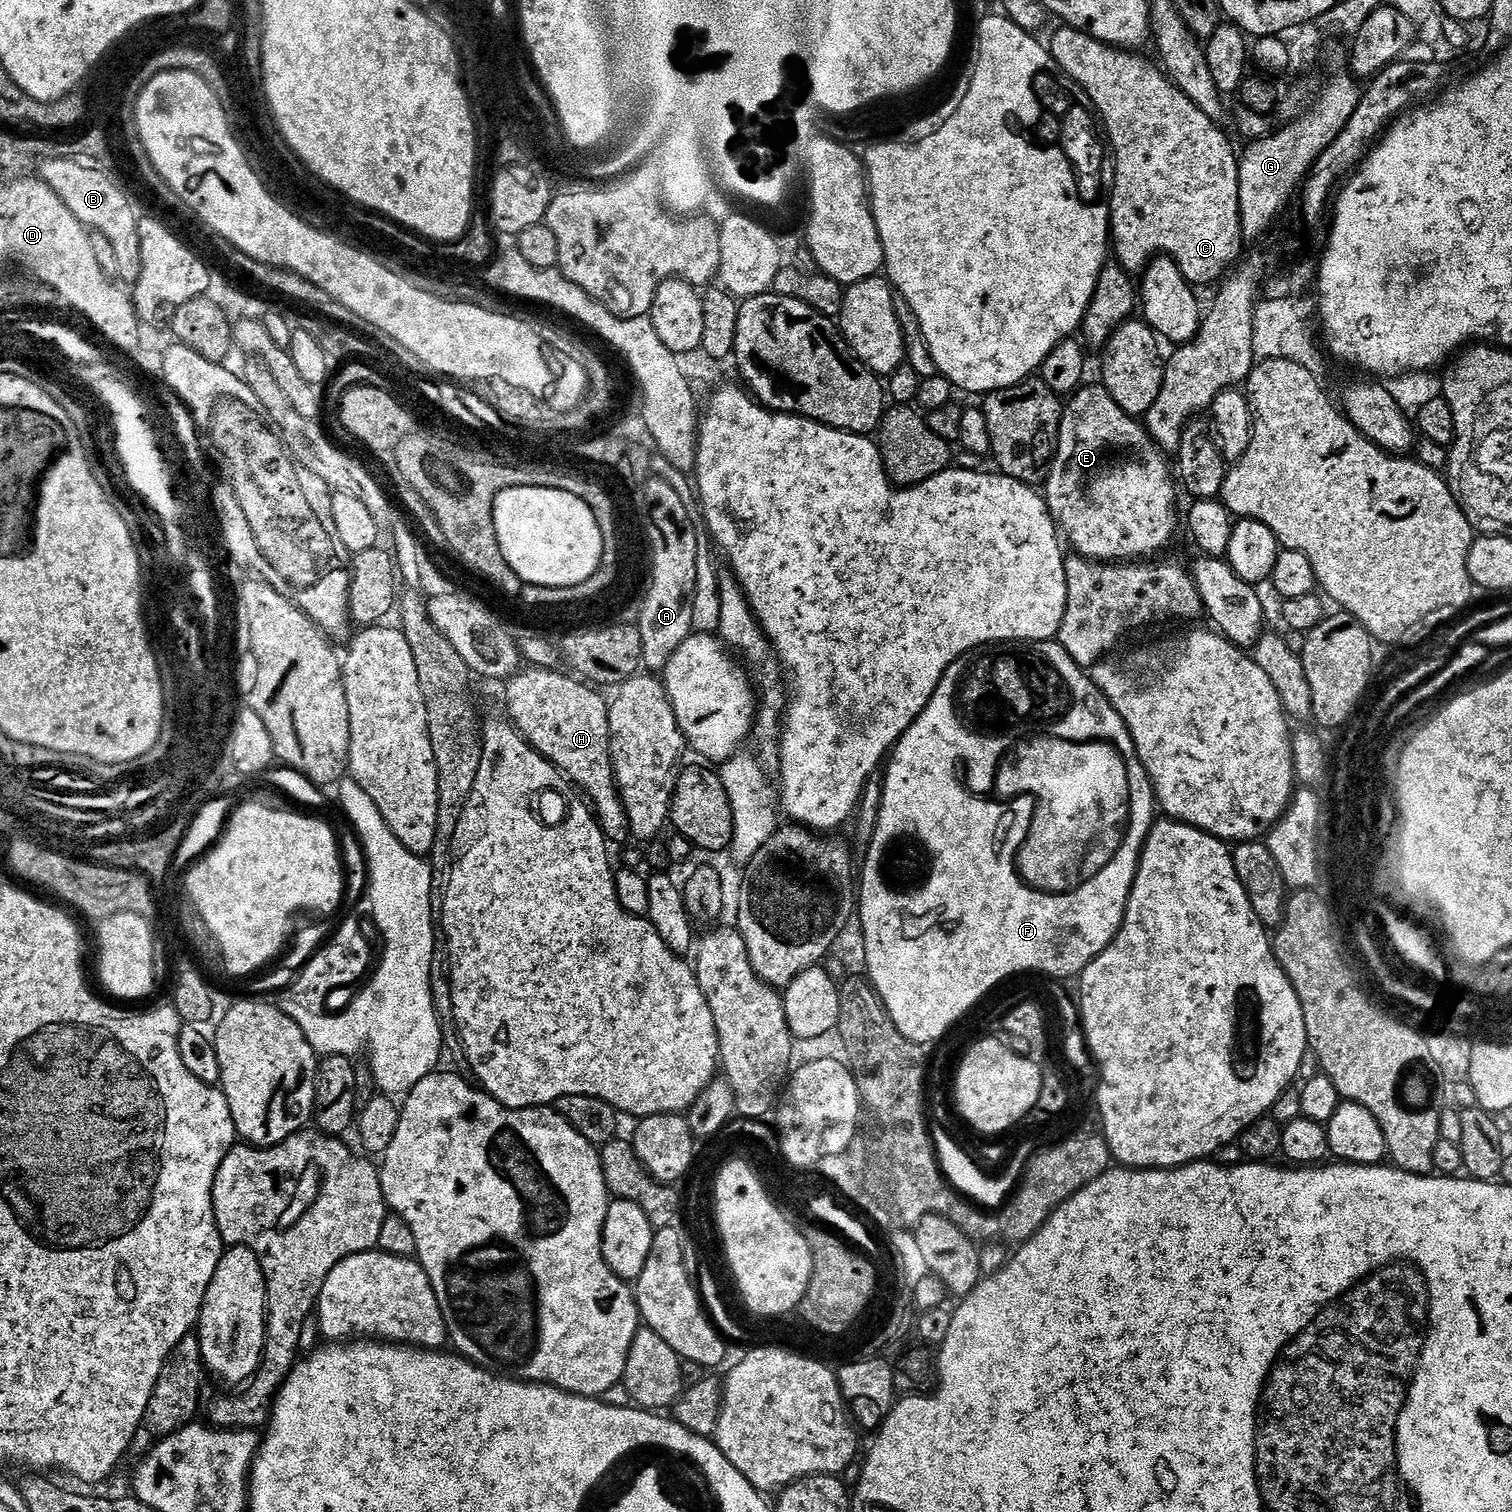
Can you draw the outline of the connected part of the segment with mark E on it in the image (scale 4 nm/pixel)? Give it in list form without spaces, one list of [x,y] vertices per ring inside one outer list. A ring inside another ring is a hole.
[[[1102,386],[1096,388],[1081,387],[1067,401],[1060,417],[1060,431],[1054,445],[1054,455],[1050,461],[1050,467],[1046,472],[1046,483],[1042,492],[1046,497],[1048,511],[1052,513],[1057,529],[1062,533],[1063,539],[1072,543],[1071,551],[1078,556],[1085,556],[1087,560],[1099,560],[1101,562],[1136,562],[1141,558],[1152,558],[1157,555],[1159,548],[1164,548],[1172,540],[1176,532],[1176,488],[1174,476],[1168,473],[1168,464],[1164,461],[1165,453],[1157,448],[1156,443],[1149,436],[1147,427],[1137,417],[1127,416],[1114,402],[1114,398],[1108,395],[1108,391]]]

